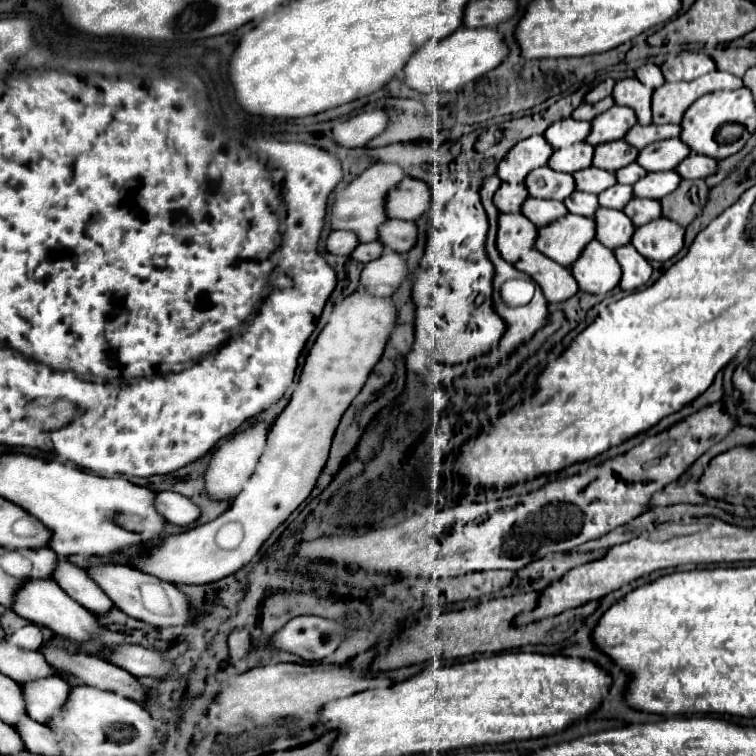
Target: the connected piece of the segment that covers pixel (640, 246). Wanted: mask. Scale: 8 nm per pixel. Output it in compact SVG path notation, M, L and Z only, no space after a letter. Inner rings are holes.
M666 217L650 223L652 225L642 225L636 229L632 245L648 261L664 263L684 247L684 229Z

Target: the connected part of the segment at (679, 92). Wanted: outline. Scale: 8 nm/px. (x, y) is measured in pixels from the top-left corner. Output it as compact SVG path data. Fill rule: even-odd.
M712 71L688 83L664 83L652 95L654 125L680 123L686 109L702 95L720 89L738 89L738 87L742 87L742 79L722 71Z

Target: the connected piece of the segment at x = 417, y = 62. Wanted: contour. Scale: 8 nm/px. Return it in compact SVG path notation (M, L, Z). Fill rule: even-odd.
M476 27L476 29L458 29L448 37L446 41L426 43L422 49L418 49L408 65L404 67L404 81L408 87L420 91L420 93L442 93L450 89L458 89L484 73L496 69L502 65L504 57L508 57L510 49L498 29L492 27Z

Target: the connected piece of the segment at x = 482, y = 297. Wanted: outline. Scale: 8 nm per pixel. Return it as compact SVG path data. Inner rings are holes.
M470 191L460 201L454 199L452 205L446 207L442 225L430 229L426 253L414 275L416 343L424 347L424 351L442 365L458 365L476 359L480 355L486 355L500 343L500 337L504 337L504 329L508 329L502 317L496 317L492 309L494 265L492 261L488 261L488 255L484 253L486 235L488 235L488 215L484 213L480 195L476 191Z

